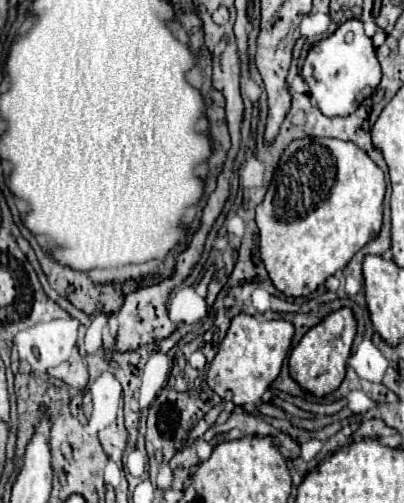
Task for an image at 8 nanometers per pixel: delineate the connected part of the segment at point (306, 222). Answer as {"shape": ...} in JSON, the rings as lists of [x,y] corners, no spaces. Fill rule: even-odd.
{"shape":[[[303,138],[291,142],[273,174],[263,202],[257,206],[259,252],[273,286],[285,296],[309,296],[329,276],[345,268],[357,250],[381,230],[385,196],[383,170],[355,144],[335,138]]]}

